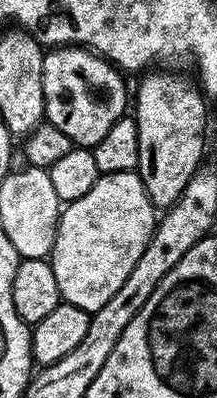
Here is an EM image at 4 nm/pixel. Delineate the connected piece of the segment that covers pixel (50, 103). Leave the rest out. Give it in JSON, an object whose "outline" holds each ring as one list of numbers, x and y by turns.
{"outline":[[59,46,50,49,43,60,43,100,45,101,45,118,59,132,64,132,70,140,73,141,74,147,92,148,107,136,111,124,115,124,117,118,126,113,125,110,125,82,122,71,118,70,112,62,100,54,84,47]]}

